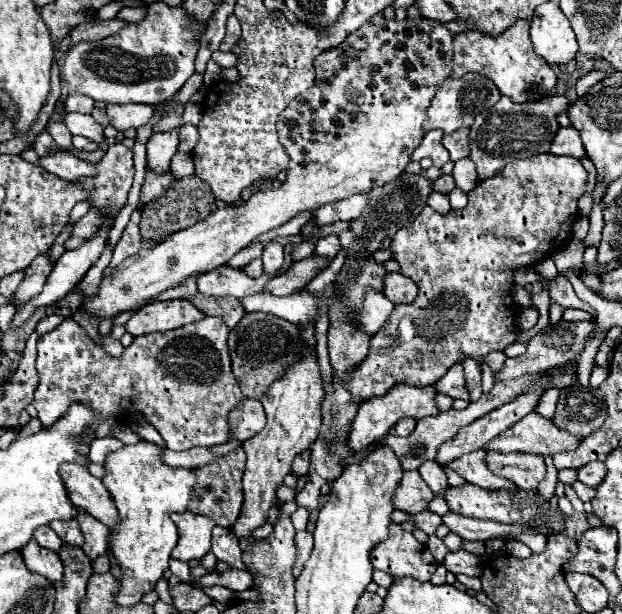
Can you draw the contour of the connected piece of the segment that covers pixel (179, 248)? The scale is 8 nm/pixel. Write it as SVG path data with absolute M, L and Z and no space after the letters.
M383 20L381 24L365 24L353 34L349 34L337 48L319 54L315 64L315 82L301 98L295 98L277 122L277 134L281 146L289 154L287 180L277 190L259 190L249 200L239 206L219 208L209 218L197 222L195 226L167 236L159 246L149 250L139 250L139 254L123 260L109 276L103 278L99 294L95 298L83 300L81 310L97 316L117 316L131 310L149 298L161 294L167 288L177 286L187 276L197 272L211 272L229 258L233 258L241 248L249 246L259 234L269 232L303 210L317 210L321 204L337 202L353 194L365 194L377 186L395 180L405 166L411 162L413 150L421 144L425 136L423 124L427 120L425 110L437 92L437 86L451 76L453 66L453 34L439 22L421 20Z

